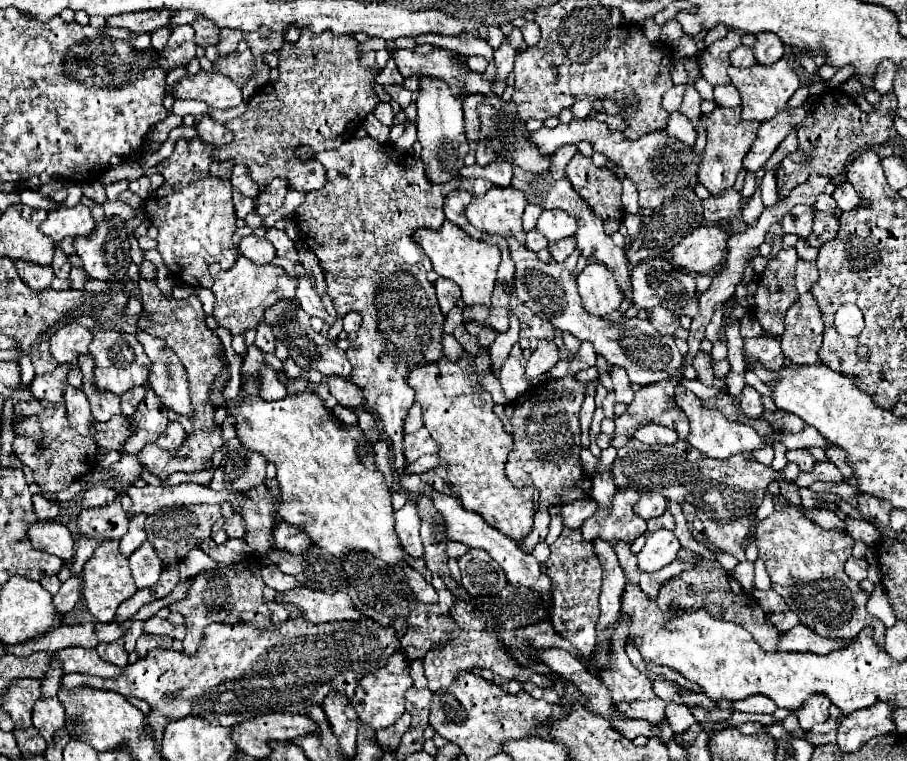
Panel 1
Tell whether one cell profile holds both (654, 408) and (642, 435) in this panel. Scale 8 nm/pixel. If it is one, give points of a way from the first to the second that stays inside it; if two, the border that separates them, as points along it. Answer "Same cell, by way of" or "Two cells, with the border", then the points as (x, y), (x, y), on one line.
Two cells, with the border (633, 438), (640, 427), (645, 427), (650, 423), (657, 423), (658, 425), (677, 430), (679, 439)

